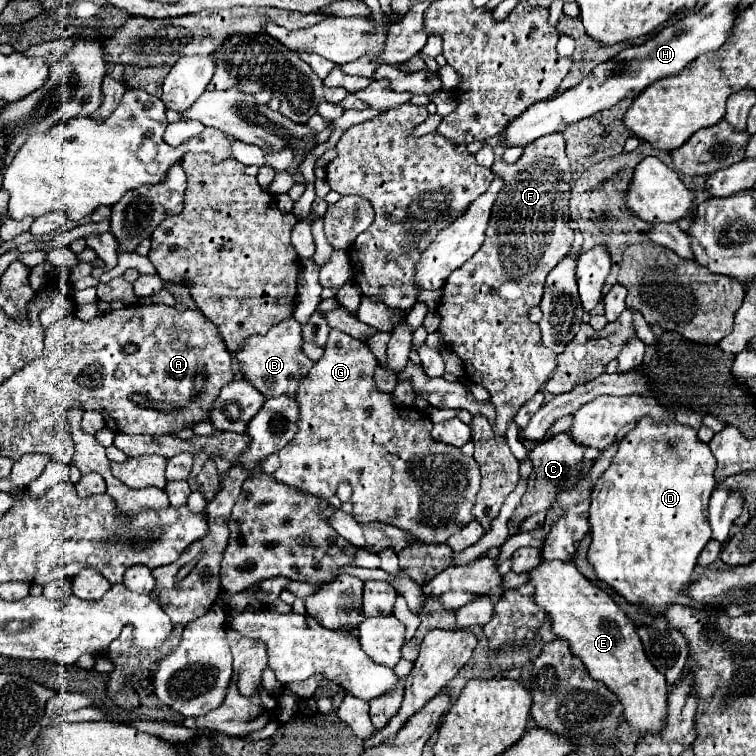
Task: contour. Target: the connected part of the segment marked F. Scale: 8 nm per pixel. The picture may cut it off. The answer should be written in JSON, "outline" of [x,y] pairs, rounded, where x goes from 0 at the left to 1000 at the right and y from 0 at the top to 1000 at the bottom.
{"outline":[[[729,177],[729,180],[713,183],[713,185],[702,188],[700,193],[694,193],[694,201],[692,201],[692,206],[687,209],[687,214],[681,214],[681,217],[655,214],[655,217],[649,220],[649,225],[652,225],[655,230],[660,230],[660,233],[668,238],[668,246],[663,249],[660,265],[655,267],[655,275],[652,275],[652,280],[649,280],[649,291],[647,291],[647,299],[644,299],[644,307],[642,307],[642,320],[639,320],[639,325],[626,336],[623,344],[618,344],[610,354],[604,354],[602,360],[597,360],[597,365],[594,365],[591,373],[589,373],[586,394],[583,394],[583,399],[581,399],[578,415],[583,418],[581,439],[583,439],[583,444],[586,444],[589,455],[591,455],[591,460],[599,463],[599,466],[612,476],[618,500],[620,500],[623,505],[639,511],[639,513],[644,513],[647,521],[649,521],[647,529],[649,529],[649,534],[655,537],[655,545],[657,545],[655,561],[652,561],[652,571],[655,571],[657,577],[668,577],[668,571],[671,571],[671,566],[673,566],[673,558],[681,553],[684,542],[687,542],[710,516],[716,516],[716,511],[729,500],[729,492],[731,492],[731,487],[734,487],[734,468],[731,468],[726,460],[718,458],[718,452],[716,452],[716,437],[713,437],[710,429],[705,429],[705,426],[700,423],[700,410],[702,410],[705,405],[713,405],[716,392],[718,392],[718,378],[721,378],[724,362],[739,349],[739,344],[755,331],[755,323],[758,323],[758,304],[755,304],[753,296],[750,296],[750,294],[753,294],[753,249],[755,249],[753,241],[755,241],[755,217],[753,217],[753,209],[747,206],[747,183],[745,183],[745,177]]]}

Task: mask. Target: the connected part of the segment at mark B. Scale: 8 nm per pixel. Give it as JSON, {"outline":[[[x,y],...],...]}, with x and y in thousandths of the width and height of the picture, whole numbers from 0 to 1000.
{"outline":[[[385,421],[374,429],[366,429],[348,444],[332,444],[321,463],[313,466],[313,476],[319,479],[319,492],[332,503],[332,508],[351,524],[388,524],[396,508],[406,500],[409,489],[414,487],[414,476],[401,466],[401,447],[398,447],[398,429]]]}

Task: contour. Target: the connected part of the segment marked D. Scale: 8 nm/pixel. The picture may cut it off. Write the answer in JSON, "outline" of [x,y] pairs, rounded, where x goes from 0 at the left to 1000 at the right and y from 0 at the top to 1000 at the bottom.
{"outline":[[[848,553],[843,558],[843,563],[819,585],[816,601],[808,608],[808,616],[798,624],[798,630],[790,635],[784,653],[782,653],[782,669],[779,669],[779,693],[782,693],[782,722],[776,730],[776,738],[782,743],[782,749],[790,757],[790,765],[798,767],[800,772],[806,772],[813,783],[819,783],[829,796],[840,799],[843,804],[851,807],[864,807],[866,812],[877,812],[880,804],[893,796],[906,791],[903,783],[911,778],[914,765],[917,765],[917,754],[922,749],[922,738],[927,733],[927,728],[933,725],[933,720],[940,714],[940,698],[938,698],[938,659],[940,651],[946,646],[946,603],[940,601],[938,590],[933,585],[927,585],[922,579],[922,571],[911,563],[901,563],[898,558],[880,558],[880,561],[864,561],[861,553]]]}

